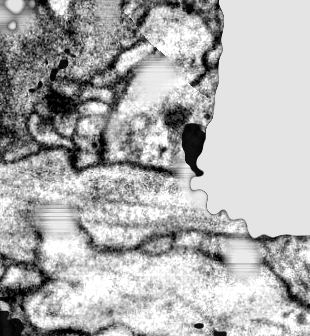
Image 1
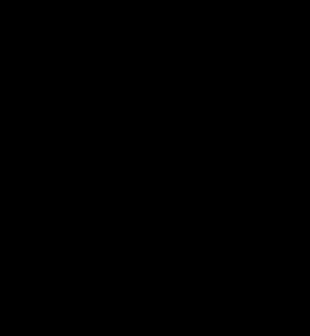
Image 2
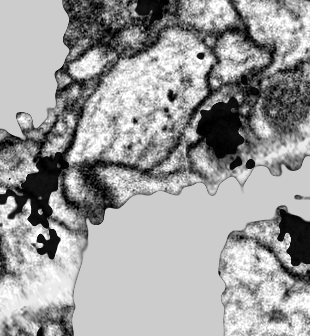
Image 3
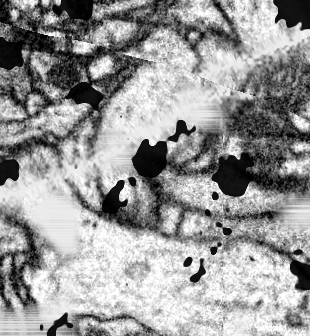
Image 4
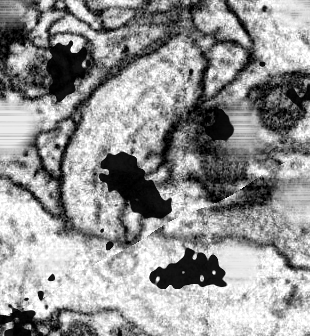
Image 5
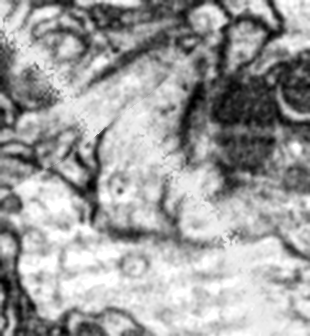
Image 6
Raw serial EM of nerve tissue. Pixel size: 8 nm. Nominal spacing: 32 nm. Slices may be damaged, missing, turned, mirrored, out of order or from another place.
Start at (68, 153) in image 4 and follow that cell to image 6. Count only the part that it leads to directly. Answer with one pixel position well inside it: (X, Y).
(50, 156)

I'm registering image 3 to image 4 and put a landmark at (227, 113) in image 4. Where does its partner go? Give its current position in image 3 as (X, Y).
(190, 124)

